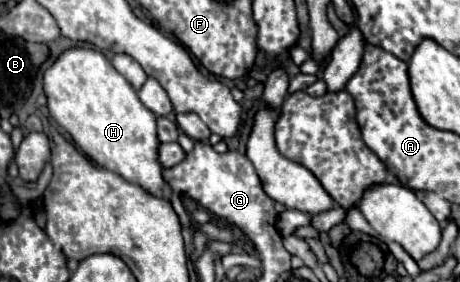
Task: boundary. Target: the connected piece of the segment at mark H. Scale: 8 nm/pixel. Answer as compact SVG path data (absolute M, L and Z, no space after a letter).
M69 49L69 51L65 51L47 71L45 71L45 77L43 77L43 89L45 89L45 95L47 95L47 107L49 107L49 113L51 113L51 117L73 137L73 143L77 145L77 149L79 151L83 151L93 163L97 163L99 167L103 167L103 169L109 169L109 171L113 171L113 173L117 173L119 177L123 177L125 181L129 181L129 183L135 183L135 185L139 185L139 187L143 187L149 195L153 195L153 197L165 197L165 191L167 191L167 183L163 183L163 167L159 167L159 155L155 155L155 151L159 151L159 137L155 135L155 131L157 131L157 117L139 101L139 97L137 97L137 91L129 85L129 81L109 63L109 59L103 55L103 53L99 53L99 51L93 51L93 49Z

